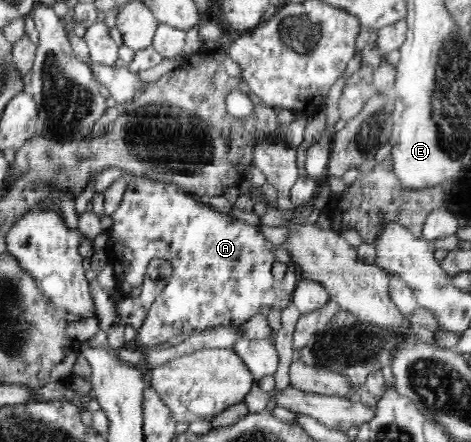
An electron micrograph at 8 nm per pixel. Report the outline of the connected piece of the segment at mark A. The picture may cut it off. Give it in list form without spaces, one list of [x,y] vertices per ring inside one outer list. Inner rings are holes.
[[[132,175],[127,180],[127,188],[123,193],[122,201],[120,205],[116,208],[116,211],[111,215],[111,228],[106,231],[107,243],[103,245],[105,253],[107,255],[107,263],[112,264],[114,270],[114,277],[117,287],[123,291],[127,296],[137,296],[141,293],[143,286],[144,273],[146,273],[146,267],[149,261],[154,258],[160,258],[163,260],[168,260],[172,264],[172,277],[168,282],[168,285],[162,289],[162,293],[158,295],[158,299],[154,301],[152,308],[148,311],[148,316],[144,319],[143,325],[137,333],[137,342],[140,347],[152,347],[160,344],[166,343],[171,337],[177,335],[191,336],[193,333],[198,333],[200,331],[206,331],[207,329],[214,327],[222,327],[222,325],[232,325],[233,327],[241,327],[248,321],[251,317],[260,313],[261,307],[269,307],[270,310],[284,310],[289,307],[293,301],[293,293],[298,285],[301,278],[301,274],[297,269],[297,264],[292,261],[289,253],[280,246],[274,245],[258,230],[256,231],[256,226],[252,226],[243,220],[236,218],[232,213],[223,213],[215,211],[206,199],[194,196],[186,192],[183,188],[178,187],[174,182],[159,182],[144,176],[134,176]],[[280,261],[280,263],[286,263],[287,270],[284,277],[279,282],[274,280],[272,276],[272,264]]]

